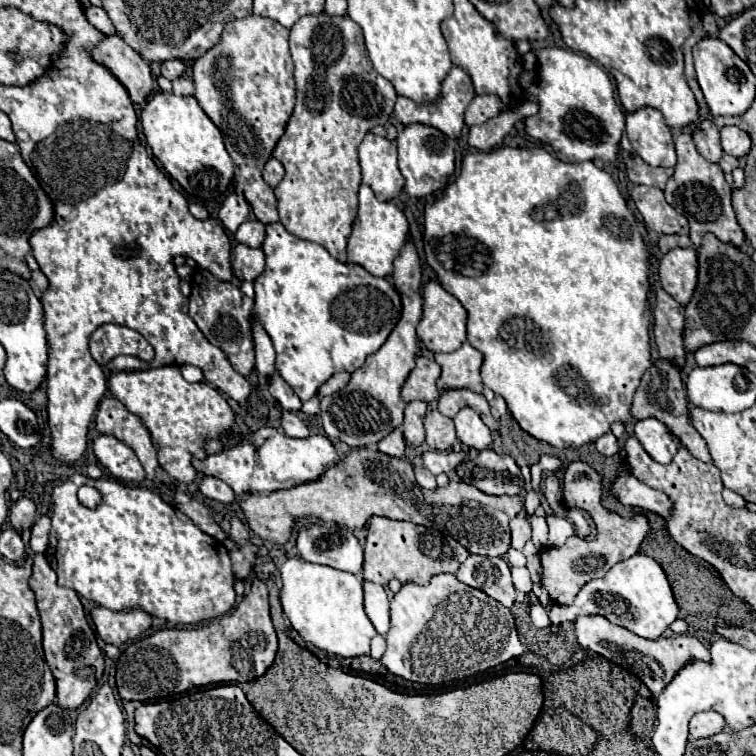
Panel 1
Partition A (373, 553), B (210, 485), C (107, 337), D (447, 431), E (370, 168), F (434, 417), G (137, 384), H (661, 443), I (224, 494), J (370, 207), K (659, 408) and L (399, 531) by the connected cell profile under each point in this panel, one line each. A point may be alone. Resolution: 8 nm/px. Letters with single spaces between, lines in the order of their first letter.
A L
B I
C
D F
E
G
H
J
K

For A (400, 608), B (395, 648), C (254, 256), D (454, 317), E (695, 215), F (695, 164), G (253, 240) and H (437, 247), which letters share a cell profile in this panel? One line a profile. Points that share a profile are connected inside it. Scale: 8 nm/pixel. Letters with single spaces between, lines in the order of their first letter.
A B
C
D
E F
G
H

